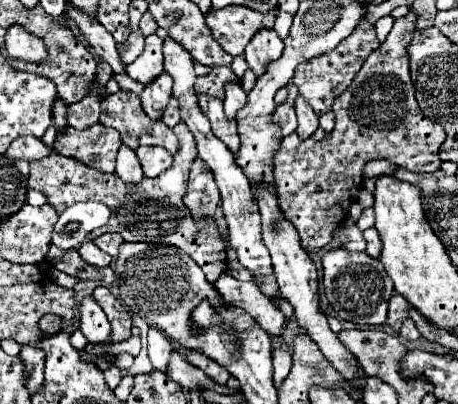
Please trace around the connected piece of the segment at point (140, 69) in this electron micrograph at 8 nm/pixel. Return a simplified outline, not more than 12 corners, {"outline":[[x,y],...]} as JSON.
{"outline":[[145,37],[143,53],[127,65],[147,85],[163,71],[163,39]]}

